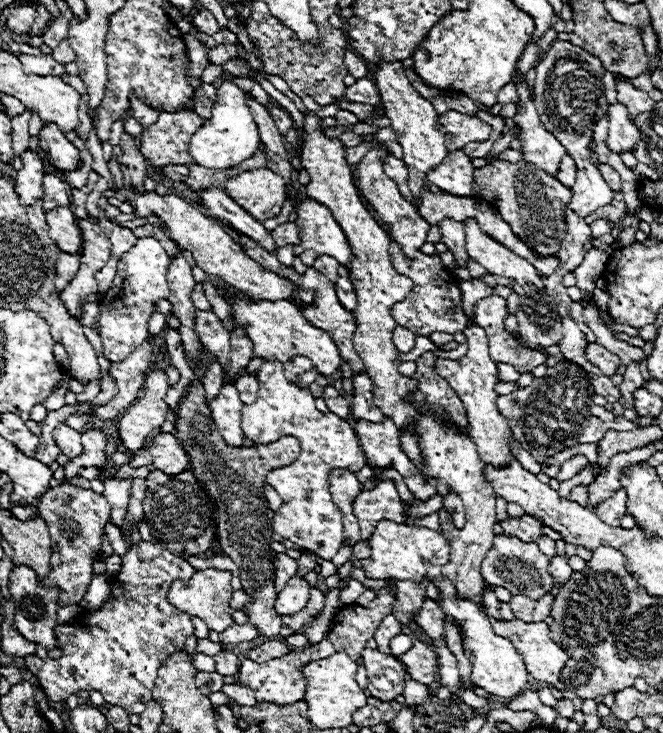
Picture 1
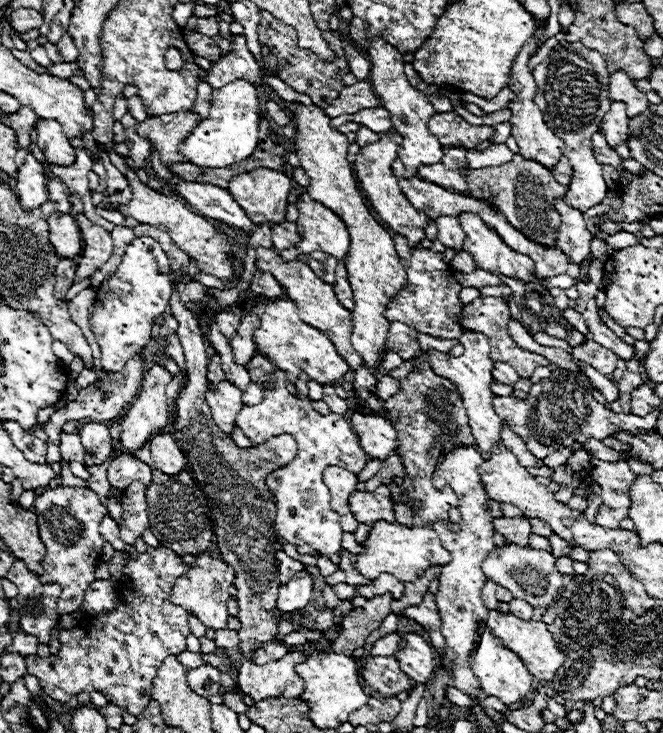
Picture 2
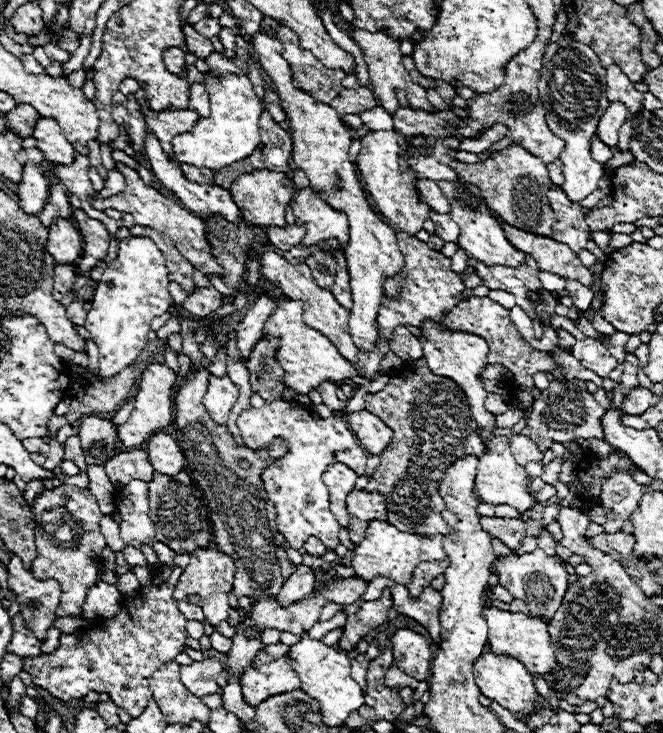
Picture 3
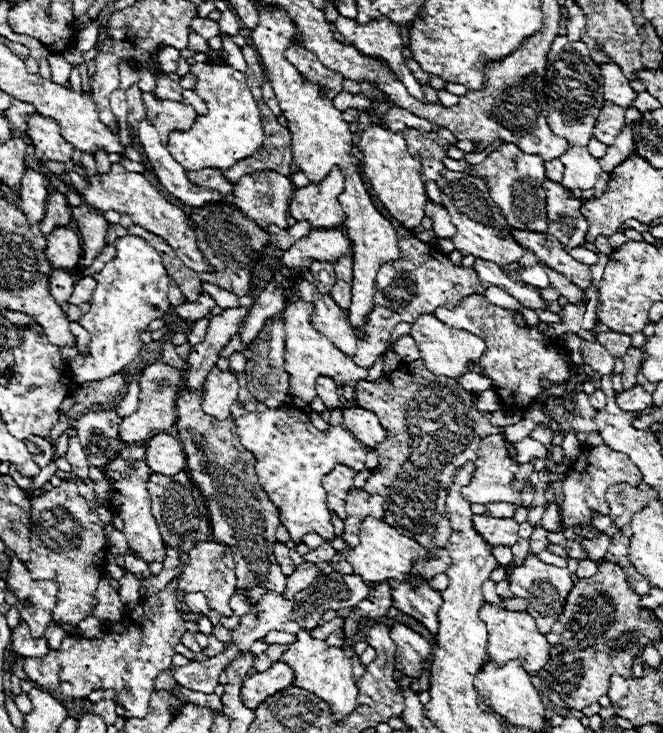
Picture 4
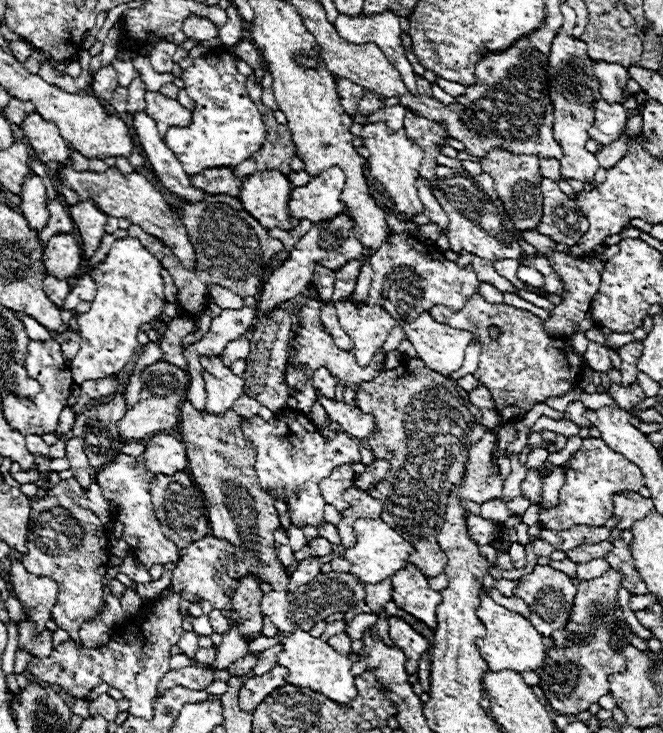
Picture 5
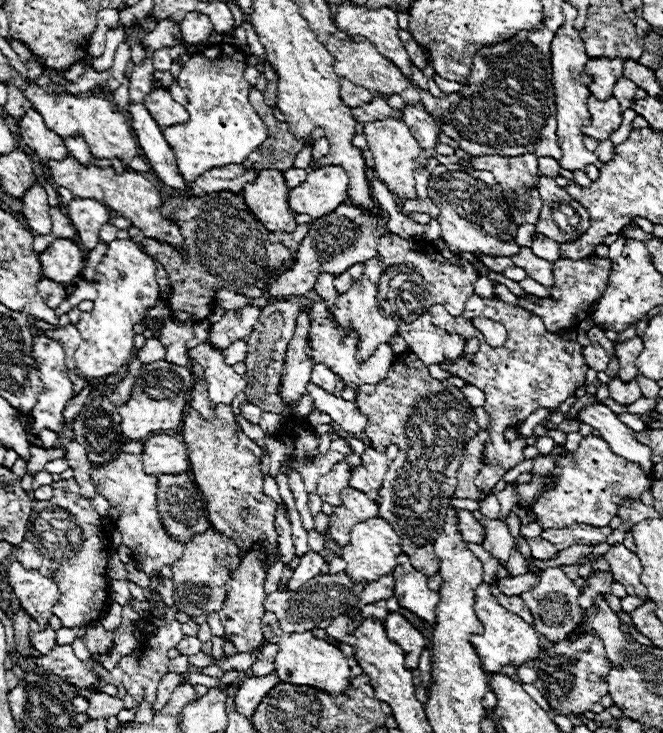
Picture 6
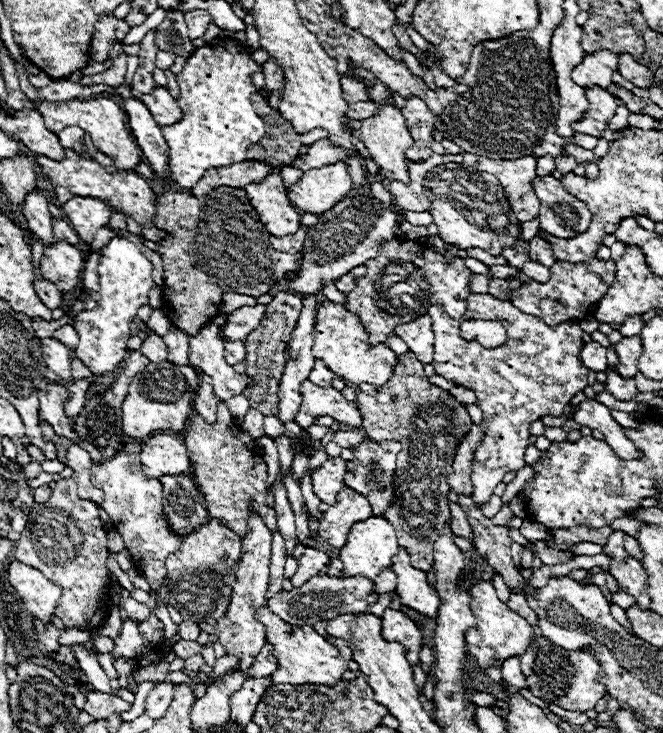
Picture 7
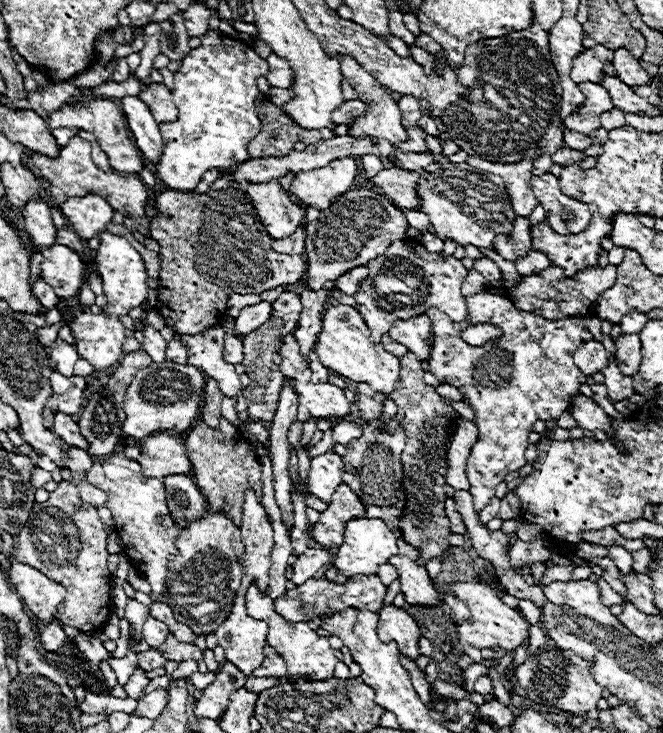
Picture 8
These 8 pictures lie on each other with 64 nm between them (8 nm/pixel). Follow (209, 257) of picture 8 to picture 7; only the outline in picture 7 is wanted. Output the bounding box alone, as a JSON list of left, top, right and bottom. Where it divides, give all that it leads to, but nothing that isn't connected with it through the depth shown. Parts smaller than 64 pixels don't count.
[154,186,300,336]

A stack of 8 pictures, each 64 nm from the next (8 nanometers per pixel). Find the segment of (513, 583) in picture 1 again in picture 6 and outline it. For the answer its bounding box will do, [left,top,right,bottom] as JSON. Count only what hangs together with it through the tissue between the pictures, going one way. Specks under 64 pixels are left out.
[520,568,582,642]

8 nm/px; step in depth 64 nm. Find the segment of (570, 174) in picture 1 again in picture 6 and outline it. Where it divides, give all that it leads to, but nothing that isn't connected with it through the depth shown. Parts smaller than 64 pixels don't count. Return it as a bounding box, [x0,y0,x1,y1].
[538,156,560,178]

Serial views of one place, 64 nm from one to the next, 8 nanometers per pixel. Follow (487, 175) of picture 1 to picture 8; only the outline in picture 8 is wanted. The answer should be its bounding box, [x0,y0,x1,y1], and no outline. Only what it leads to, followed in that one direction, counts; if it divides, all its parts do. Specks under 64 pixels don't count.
[466,156,538,218]

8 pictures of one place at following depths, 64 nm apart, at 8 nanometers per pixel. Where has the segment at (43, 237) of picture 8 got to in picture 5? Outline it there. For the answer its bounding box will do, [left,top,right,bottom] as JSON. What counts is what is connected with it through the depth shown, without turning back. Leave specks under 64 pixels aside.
[20,172,48,230]

